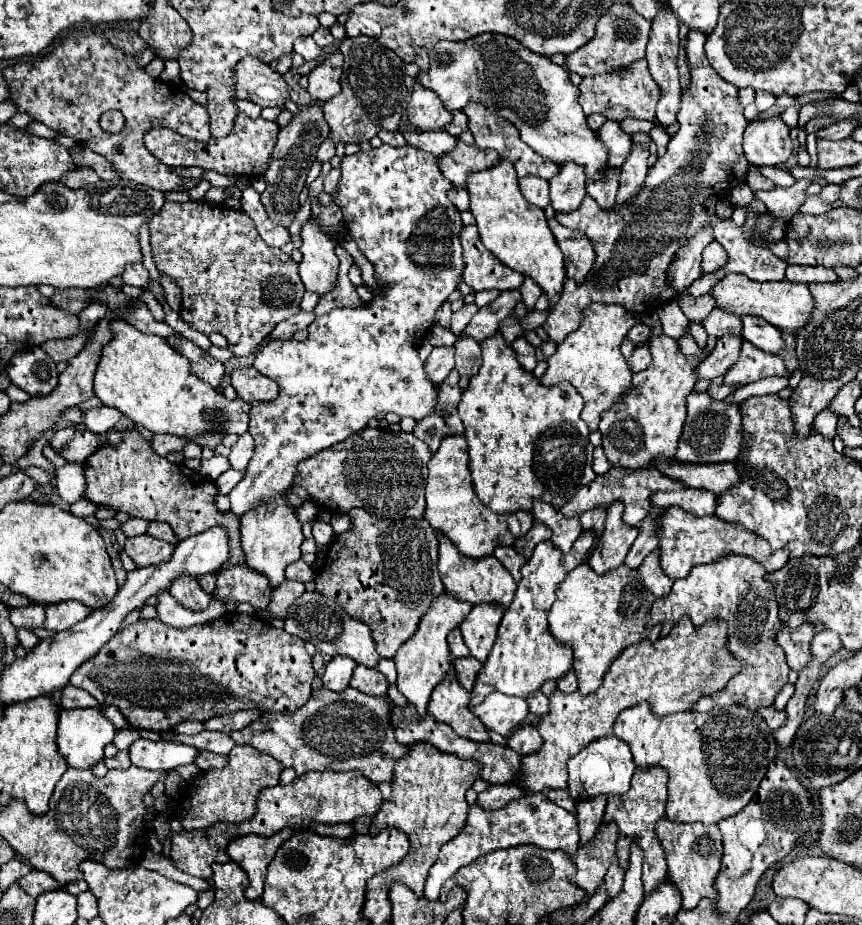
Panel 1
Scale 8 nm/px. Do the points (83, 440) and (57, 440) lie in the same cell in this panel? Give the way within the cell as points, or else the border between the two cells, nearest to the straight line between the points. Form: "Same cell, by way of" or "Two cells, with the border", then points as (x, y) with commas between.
Two cells, with the border (57, 452), (66, 443), (70, 442), (70, 439), (75, 435), (75, 427)

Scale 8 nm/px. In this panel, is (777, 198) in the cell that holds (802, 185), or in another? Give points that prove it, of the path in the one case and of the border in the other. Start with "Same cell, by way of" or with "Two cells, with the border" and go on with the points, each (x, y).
Same cell, by way of (789, 195)

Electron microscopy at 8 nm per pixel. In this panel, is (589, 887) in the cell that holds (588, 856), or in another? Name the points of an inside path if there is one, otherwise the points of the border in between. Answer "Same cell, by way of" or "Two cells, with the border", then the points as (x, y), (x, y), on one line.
Same cell, by way of (590, 864)

